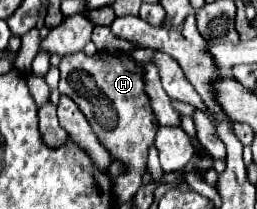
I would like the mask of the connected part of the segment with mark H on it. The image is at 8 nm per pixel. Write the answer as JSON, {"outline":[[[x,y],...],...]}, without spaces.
{"outline":[[[83,51],[65,55],[59,63],[61,95],[71,97],[81,113],[87,117],[99,143],[123,143],[123,157],[129,155],[129,173],[133,171],[133,193],[141,187],[141,179],[147,171],[147,153],[155,143],[159,129],[157,117],[153,115],[149,95],[145,93],[145,69],[135,61],[131,53],[95,53],[85,55]]]}

